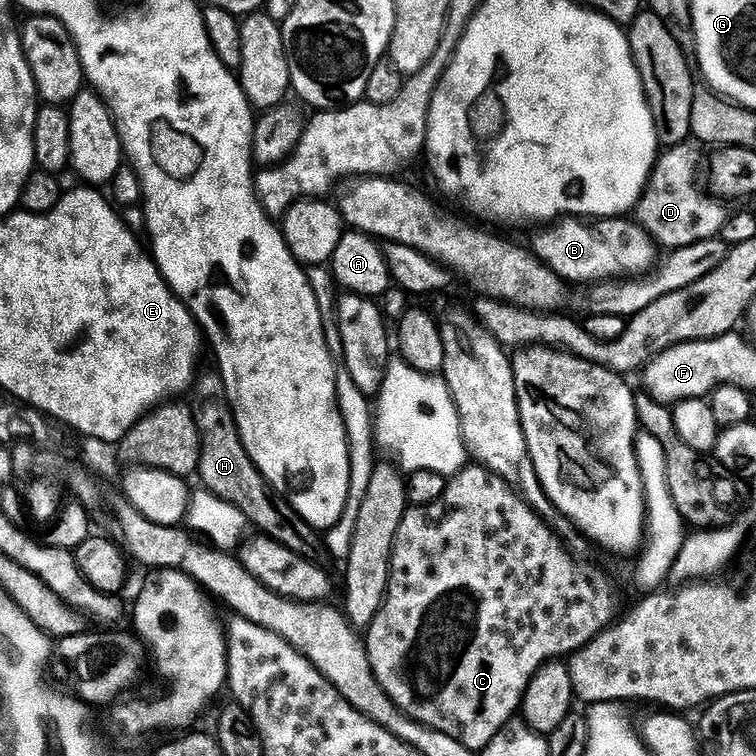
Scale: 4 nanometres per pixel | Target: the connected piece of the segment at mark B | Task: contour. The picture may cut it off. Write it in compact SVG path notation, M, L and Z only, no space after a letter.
M564 218L551 226L545 227L532 240L531 251L545 266L552 268L566 282L587 285L589 282L614 280L629 274L644 274L657 263L657 245L651 236L635 222L624 218L600 218L595 222L585 222L580 218Z

